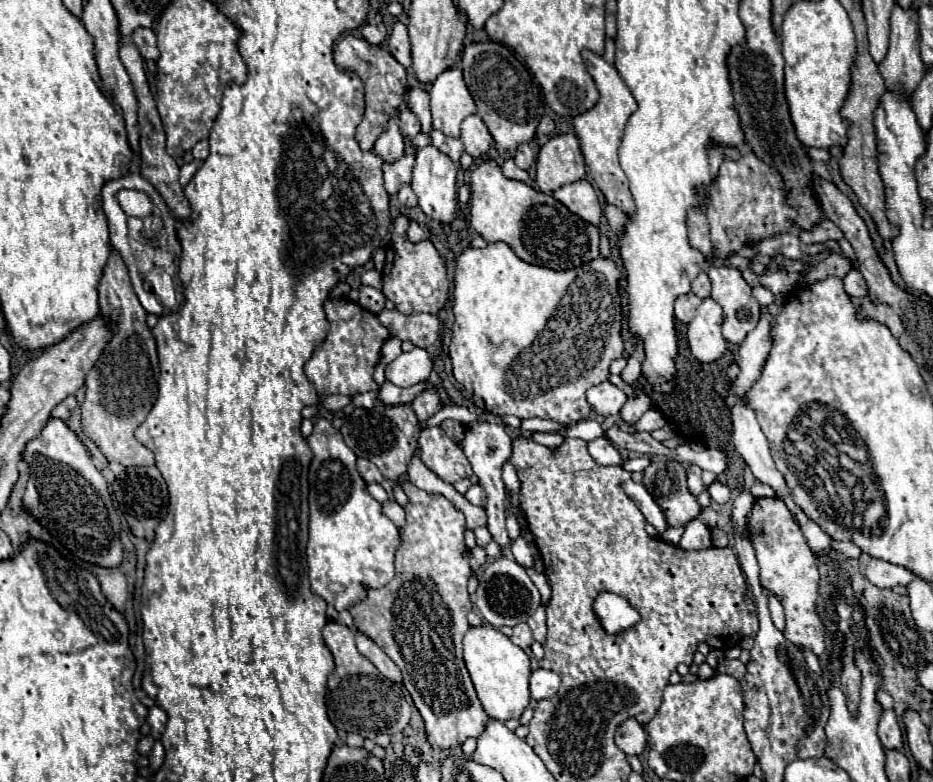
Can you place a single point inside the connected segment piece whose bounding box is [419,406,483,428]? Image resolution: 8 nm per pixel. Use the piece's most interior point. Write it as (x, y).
(462, 414)

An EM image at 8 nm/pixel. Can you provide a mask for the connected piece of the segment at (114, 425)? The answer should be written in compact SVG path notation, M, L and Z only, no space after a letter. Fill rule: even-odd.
M111 250L99 280L99 306L101 314L111 318L115 332L101 358L85 378L87 392L81 404L81 426L85 436L97 444L109 462L119 462L123 466L151 466L153 452L139 444L133 434L157 400L159 362L153 334L145 324L147 314L133 292L129 270L117 250Z

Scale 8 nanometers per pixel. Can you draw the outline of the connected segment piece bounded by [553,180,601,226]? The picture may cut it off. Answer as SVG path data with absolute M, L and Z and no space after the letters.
M589 180L565 184L559 190L555 190L553 198L559 200L563 206L567 206L573 214L583 218L585 222L591 222L593 226L599 224L601 206L599 206L599 198Z

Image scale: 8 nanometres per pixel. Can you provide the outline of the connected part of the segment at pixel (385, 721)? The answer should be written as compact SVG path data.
M327 622L327 626L323 628L323 640L335 658L335 670L329 676L327 690L327 712L331 724L339 732L355 732L371 740L383 726L385 734L399 734L411 718L411 708L403 696L401 684L383 678L383 674L379 674L379 670L357 652L355 634L349 628L337 622Z

